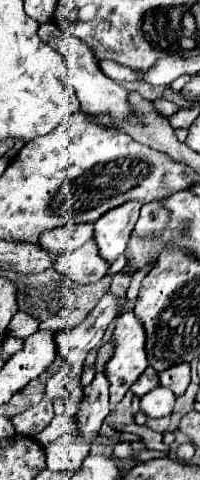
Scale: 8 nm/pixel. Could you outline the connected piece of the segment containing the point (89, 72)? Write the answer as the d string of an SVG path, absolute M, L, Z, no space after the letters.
M54 22L42 24L38 30L38 36L62 54L64 64L68 68L68 80L78 94L78 100L82 104L82 112L86 112L86 114L110 114L116 120L122 120L128 116L128 112L130 112L128 100L126 100L128 92L100 70L100 66L96 64L94 52L88 48L88 44L82 44L82 40L74 40L74 36L66 36L66 32L62 32Z

